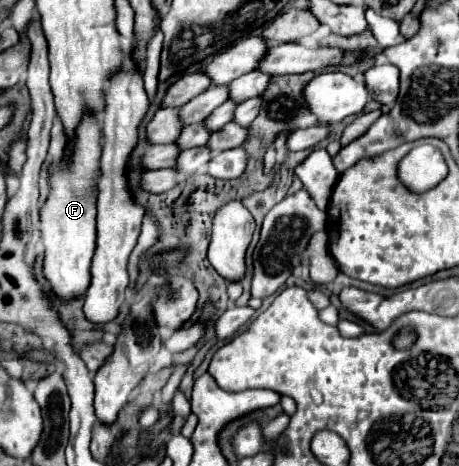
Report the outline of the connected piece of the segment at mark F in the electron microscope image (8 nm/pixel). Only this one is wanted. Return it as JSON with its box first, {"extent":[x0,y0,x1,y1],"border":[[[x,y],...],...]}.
{"extent":[40,121,100,301],"border":[[[86,121],[78,135],[78,149],[64,153],[60,165],[52,165],[52,191],[40,211],[44,241],[44,277],[54,297],[62,301],[82,299],[90,285],[90,263],[96,251],[96,179],[100,161],[100,125]]]}

